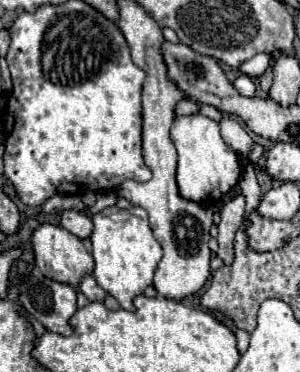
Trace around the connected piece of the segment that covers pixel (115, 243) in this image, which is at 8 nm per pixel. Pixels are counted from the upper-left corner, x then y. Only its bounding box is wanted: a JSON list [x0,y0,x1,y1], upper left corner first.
[91,207,163,311]

